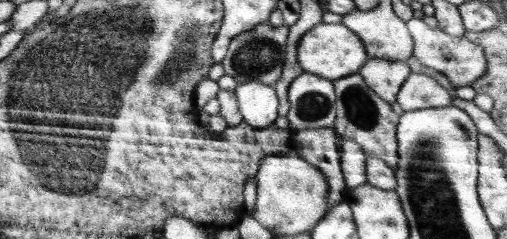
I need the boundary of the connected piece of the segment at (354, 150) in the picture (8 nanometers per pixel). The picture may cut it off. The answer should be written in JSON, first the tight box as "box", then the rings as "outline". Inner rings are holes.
{"box":[340,139,366,190],"outline":[[[345,139],[342,140],[340,149],[341,169],[347,186],[346,190],[366,184],[366,153],[361,149],[361,146],[357,142]]]}

